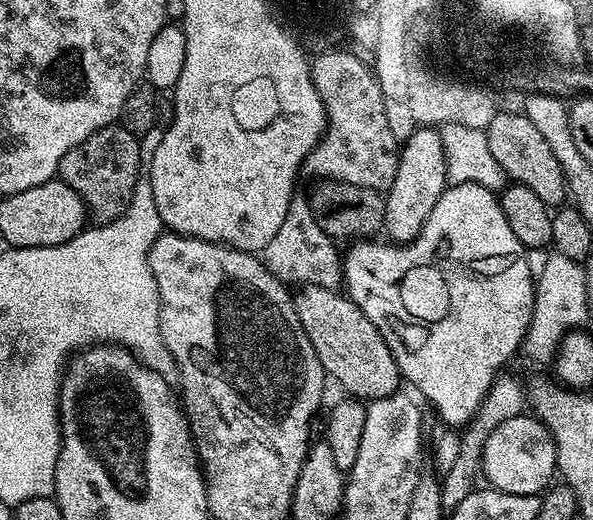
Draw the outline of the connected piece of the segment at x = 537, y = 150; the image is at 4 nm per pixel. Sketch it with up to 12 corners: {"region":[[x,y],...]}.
{"region":[[522,112],[503,113],[484,131],[511,183],[546,206],[568,194],[545,136]]}

